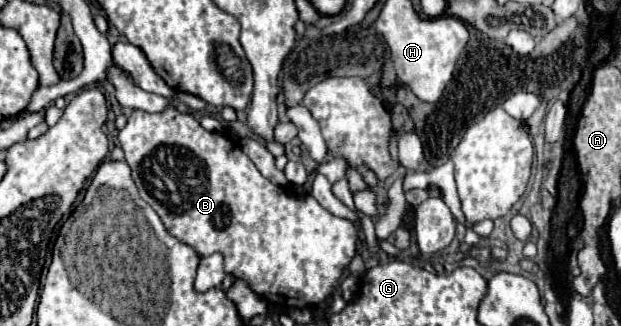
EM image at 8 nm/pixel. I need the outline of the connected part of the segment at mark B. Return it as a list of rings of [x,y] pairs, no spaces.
[[[167,107],[165,111],[161,113],[145,113],[145,111],[133,111],[127,125],[119,131],[119,143],[121,143],[121,149],[125,151],[125,161],[129,163],[131,167],[131,173],[133,173],[133,181],[137,183],[137,189],[139,189],[139,195],[157,211],[157,215],[163,219],[165,227],[169,229],[169,233],[173,237],[177,237],[179,241],[191,245],[201,257],[209,255],[209,253],[221,253],[225,257],[225,271],[235,275],[235,277],[241,277],[249,283],[249,287],[259,295],[263,297],[265,301],[281,301],[285,307],[309,307],[309,305],[319,305],[323,301],[327,301],[333,291],[337,289],[339,281],[341,281],[341,275],[343,275],[343,269],[347,269],[347,265],[351,263],[351,259],[355,257],[355,239],[357,239],[357,231],[353,227],[351,221],[343,219],[343,217],[337,217],[337,215],[331,215],[327,209],[323,209],[315,197],[311,195],[305,195],[305,197],[293,197],[289,195],[283,187],[279,185],[273,185],[267,177],[263,177],[259,173],[259,169],[253,165],[253,161],[241,151],[241,147],[237,143],[233,143],[227,135],[223,133],[211,133],[207,129],[203,129],[199,125],[199,121],[191,115],[191,113],[181,113],[177,111],[175,107]]]

